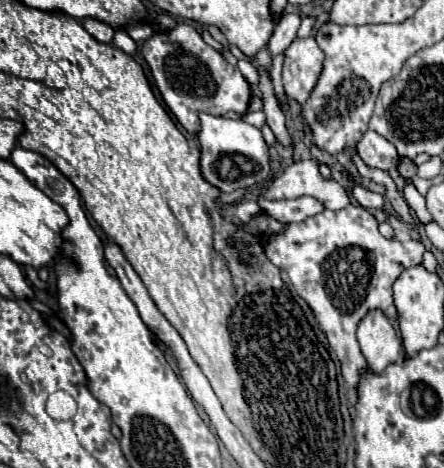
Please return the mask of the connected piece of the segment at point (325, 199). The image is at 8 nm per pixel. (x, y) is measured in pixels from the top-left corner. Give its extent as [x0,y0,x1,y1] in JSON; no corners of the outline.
[265,161,351,209]

